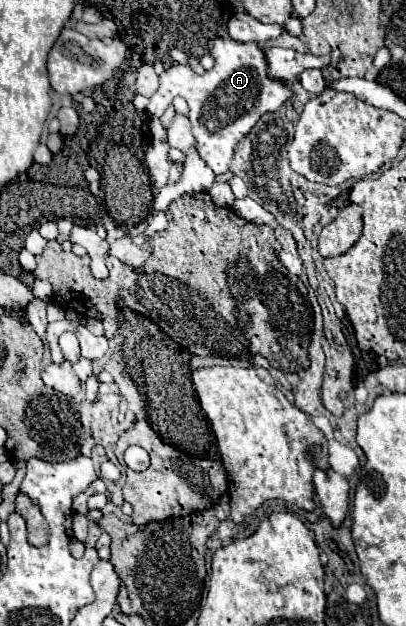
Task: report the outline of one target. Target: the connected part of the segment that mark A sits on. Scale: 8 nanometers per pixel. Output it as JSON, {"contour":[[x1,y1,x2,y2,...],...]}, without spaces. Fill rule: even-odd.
{"contour":[[213,39,213,41,209,41,209,51,215,57,215,67,211,71,197,75,187,65,173,65,159,77,157,93,171,91,175,95,183,95,183,99,189,103,189,109,191,109,191,127,193,127,193,137,195,137,195,149,199,151,201,159,219,175,229,169,229,161,233,157,235,145,251,131,251,127,257,123,257,119,267,111,277,111,291,97,291,91,285,83,273,81,267,77,267,63,263,57,263,49,257,43,239,43,235,39]]}

